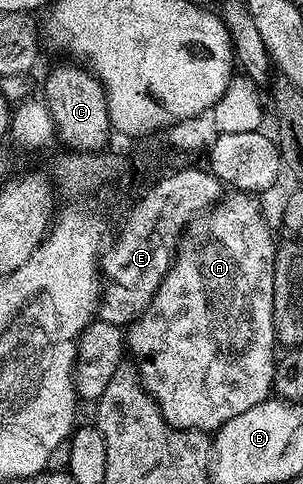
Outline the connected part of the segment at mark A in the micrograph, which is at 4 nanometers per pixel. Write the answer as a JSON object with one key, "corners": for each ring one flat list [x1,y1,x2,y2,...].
{"corners":[[232,191,223,199,216,202,211,209,205,209,199,213,193,221,189,221,180,237,180,244,176,247,176,255,172,266,168,268,168,274,162,279,154,299,142,311,142,315,136,318,126,329,126,349,134,362,137,373,140,374,140,383,151,397,156,401,166,423,176,429,198,429,203,431,215,431,220,429,230,419,242,415,242,411,250,411,258,403,269,400,272,393,272,380,278,360,278,342,272,316,274,315,274,259,278,241,272,238,272,229,260,210,260,205,255,196]]}

